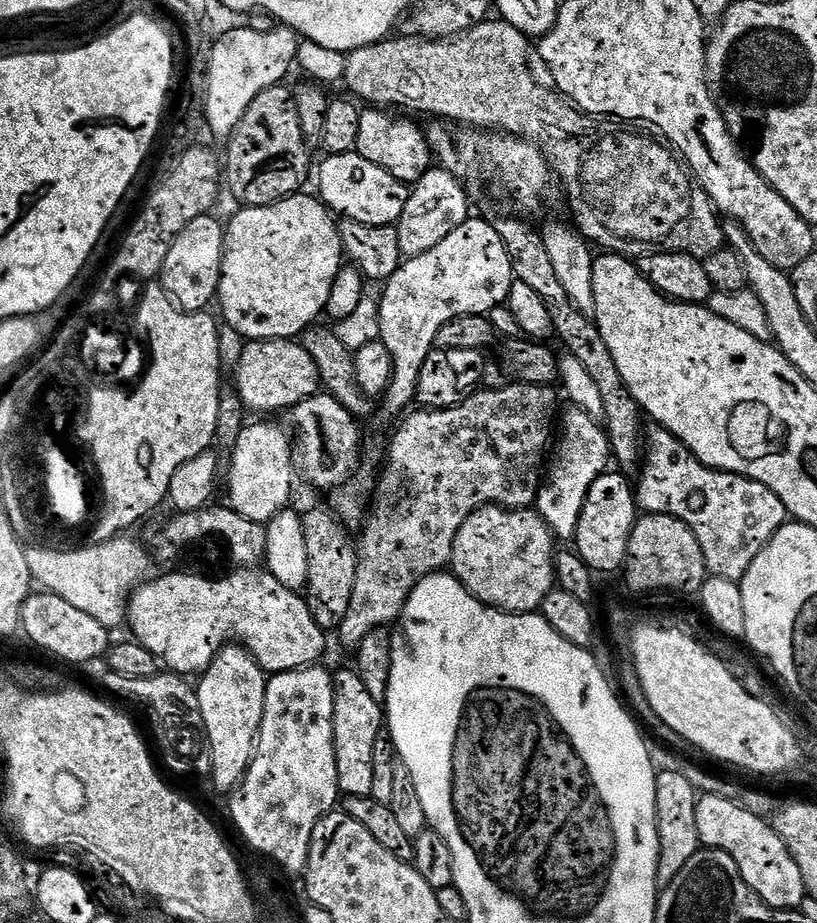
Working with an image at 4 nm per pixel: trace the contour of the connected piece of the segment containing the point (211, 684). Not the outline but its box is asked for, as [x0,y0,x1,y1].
[196,646,269,794]

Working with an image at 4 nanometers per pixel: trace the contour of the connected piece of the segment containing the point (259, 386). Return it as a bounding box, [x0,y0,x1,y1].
[234,339,321,413]

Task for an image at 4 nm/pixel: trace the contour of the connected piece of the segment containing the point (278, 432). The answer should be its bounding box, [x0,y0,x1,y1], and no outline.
[226,423,294,526]

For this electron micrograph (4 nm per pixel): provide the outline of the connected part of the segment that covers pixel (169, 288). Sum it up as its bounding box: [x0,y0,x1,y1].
[158,215,224,312]

